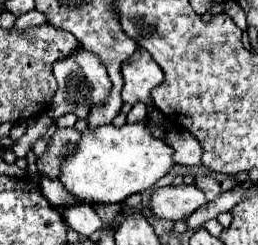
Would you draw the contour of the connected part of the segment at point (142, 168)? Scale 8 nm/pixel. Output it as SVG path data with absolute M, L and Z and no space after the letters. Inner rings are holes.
M126 123L122 127L102 125L96 129L86 129L76 145L76 151L64 157L60 181L68 193L72 193L82 203L122 203L132 193L140 193L150 189L158 179L162 179L170 167L174 165L172 149L162 141L152 137L152 133L144 127L144 123Z

